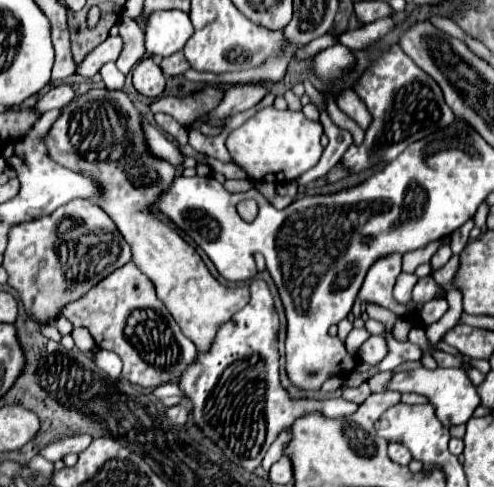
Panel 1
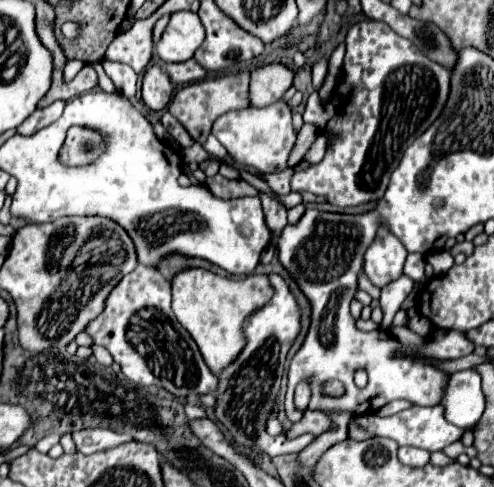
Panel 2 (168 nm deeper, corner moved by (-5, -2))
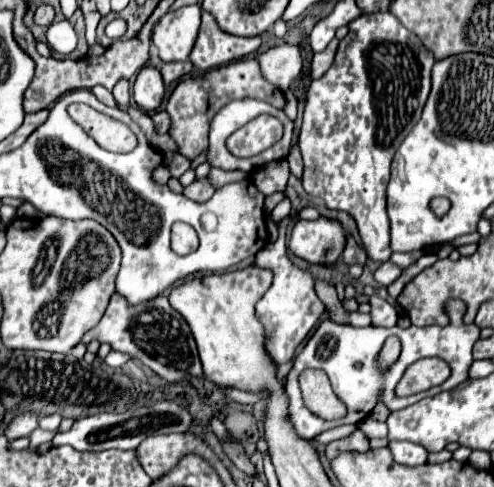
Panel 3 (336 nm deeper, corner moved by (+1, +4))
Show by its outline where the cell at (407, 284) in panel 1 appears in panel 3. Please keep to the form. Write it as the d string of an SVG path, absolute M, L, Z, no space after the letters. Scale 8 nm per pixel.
M386 262L386 264L380 264L378 266L378 270L374 272L374 280L378 284L382 284L382 286L390 286L394 280L398 280L400 274L402 274L402 270L396 264Z

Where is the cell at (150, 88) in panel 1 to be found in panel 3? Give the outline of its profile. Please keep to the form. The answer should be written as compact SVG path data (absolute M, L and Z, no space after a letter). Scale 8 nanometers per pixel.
M144 66L134 82L134 100L136 104L146 110L146 112L154 112L160 108L162 100L164 100L164 82L160 76L158 68L152 66Z

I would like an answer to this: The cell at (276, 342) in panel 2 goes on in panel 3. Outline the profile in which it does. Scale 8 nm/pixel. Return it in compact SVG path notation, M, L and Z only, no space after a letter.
M306 206L302 210L298 210L294 216L286 216L280 224L278 224L278 238L272 244L268 244L266 248L262 248L256 254L256 266L266 268L274 274L274 282L270 286L270 290L264 294L262 300L258 300L256 304L256 318L262 322L264 330L266 330L266 352L270 354L272 362L276 366L286 364L292 356L296 346L306 338L306 334L318 324L320 314L324 312L324 304L320 302L320 298L316 296L314 290L314 280L310 274L302 272L300 268L296 268L287 254L286 230L292 224L294 218L300 220L312 220L318 218L320 212L312 206Z

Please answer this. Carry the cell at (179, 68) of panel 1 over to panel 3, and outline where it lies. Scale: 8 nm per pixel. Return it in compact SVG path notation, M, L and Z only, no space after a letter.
M184 60L184 62L166 62L166 64L160 68L160 72L162 72L164 82L166 82L166 84L172 84L172 82L184 78L186 74L190 74L192 68L194 68L194 66L192 66L190 60Z

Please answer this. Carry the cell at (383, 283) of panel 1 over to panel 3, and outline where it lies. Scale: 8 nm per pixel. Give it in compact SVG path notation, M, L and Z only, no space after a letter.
M390 12L364 14L348 24L348 34L342 38L334 64L320 78L312 80L302 114L300 152L304 158L302 184L310 196L318 196L328 208L346 210L354 216L362 246L368 258L376 264L390 260L390 220L386 214L386 184L390 180L390 162L406 134L418 122L426 98L430 94L430 70L434 54L426 50L416 34L410 34Z

